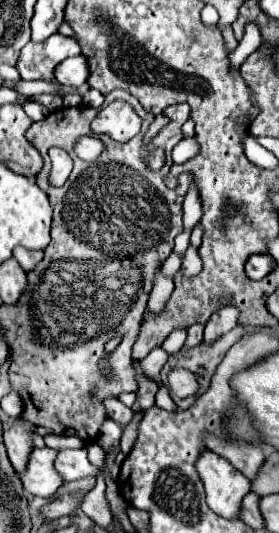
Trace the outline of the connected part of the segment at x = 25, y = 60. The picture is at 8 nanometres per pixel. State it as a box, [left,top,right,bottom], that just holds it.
[16,33,80,81]

